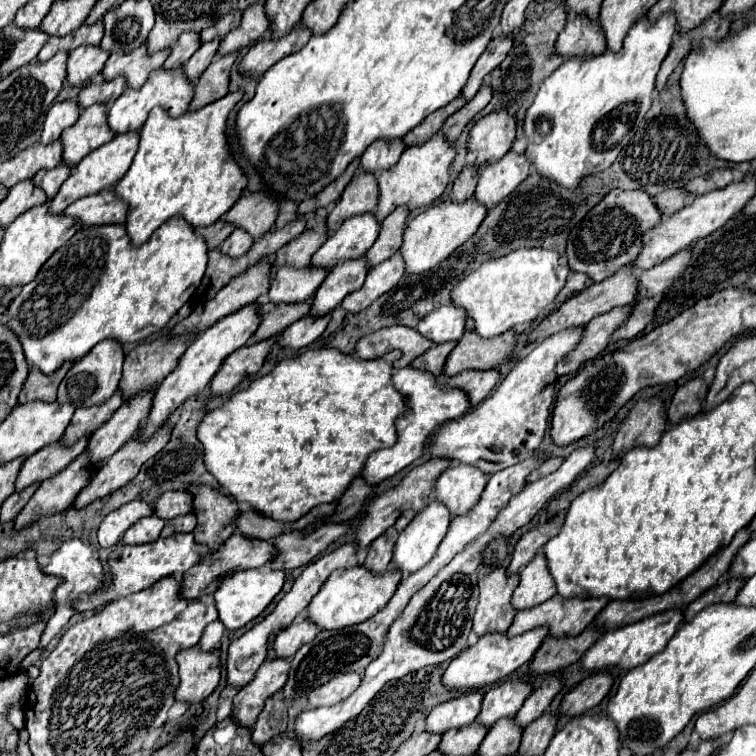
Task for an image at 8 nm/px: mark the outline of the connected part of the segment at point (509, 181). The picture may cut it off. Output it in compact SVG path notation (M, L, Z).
M508 152L502 160L480 172L474 198L488 210L492 210L528 176L528 172L528 160L522 154Z

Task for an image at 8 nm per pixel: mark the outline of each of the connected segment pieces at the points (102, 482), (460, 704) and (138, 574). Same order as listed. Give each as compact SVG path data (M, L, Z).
M164 426L156 436L152 436L148 442L136 442L136 438L128 444L124 444L112 458L108 458L92 476L88 486L84 486L78 496L74 498L70 508L84 508L86 504L104 498L112 494L114 490L126 486L130 480L134 480L146 460L150 460L156 452L164 448L168 442L170 430Z
M466 692L460 698L438 704L428 714L424 730L430 734L444 734L452 728L462 728L472 724L480 712L480 700L482 700L480 692Z
M176 534L176 536L168 536L168 538L158 538L152 544L142 544L142 546L120 546L114 548L112 554L108 556L108 564L112 570L112 584L102 592L92 594L90 598L84 596L78 602L78 612L92 612L96 606L104 604L104 602L112 602L118 600L122 596L140 592L150 588L152 584L156 584L160 578L168 576L168 574L184 574L186 570L190 570L194 564L200 562L200 554L194 550L196 542L192 534Z

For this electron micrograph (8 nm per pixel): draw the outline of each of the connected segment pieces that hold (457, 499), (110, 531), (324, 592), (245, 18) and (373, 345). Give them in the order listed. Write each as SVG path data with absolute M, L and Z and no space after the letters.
M452 464L436 480L436 500L444 504L452 516L470 512L486 488L488 478L476 466Z
M132 500L132 502L124 504L124 506L120 506L118 510L110 512L110 514L102 520L102 524L100 524L100 528L98 528L98 542L100 542L100 546L102 546L102 548L114 546L114 544L122 538L122 534L124 534L134 522L138 522L138 520L144 518L144 516L152 516L152 514L154 514L154 506L150 506L150 504L144 502L144 500Z
M362 566L348 568L348 570L336 570L330 574L326 584L306 606L306 618L312 624L320 626L322 630L340 630L346 626L360 624L360 622L368 620L370 616L374 616L376 612L380 612L388 604L398 582L400 582L400 576L396 576L396 572L392 572L392 570L388 570L380 576L368 572Z
M262 4L250 6L248 10L244 10L240 26L224 36L216 56L226 56L232 52L238 52L240 48L250 46L252 42L260 40L266 30L268 30L268 18L266 18L264 6Z
M390 326L360 338L360 342L356 344L356 352L360 358L372 360L398 348L402 350L402 358L394 362L394 368L404 368L404 366L410 366L430 346L432 346L432 340L426 340L418 330L408 326Z

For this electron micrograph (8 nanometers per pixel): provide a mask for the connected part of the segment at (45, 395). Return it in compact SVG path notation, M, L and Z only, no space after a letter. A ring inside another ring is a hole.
M64 364L64 368L60 368L60 372L54 372L52 376L44 376L38 368L32 368L26 382L24 382L24 388L18 396L18 404L26 404L26 402L32 402L32 400L54 402L58 384L60 384L60 380L64 378L64 374L68 372L70 366L72 364Z

